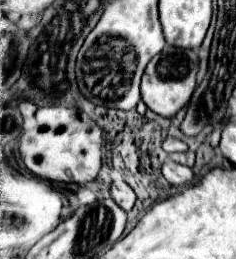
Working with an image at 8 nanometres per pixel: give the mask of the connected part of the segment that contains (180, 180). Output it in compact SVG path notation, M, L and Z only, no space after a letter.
M166 161L166 163L162 165L162 175L166 177L166 181L168 181L170 185L176 185L176 187L192 183L192 177L194 177L194 173L192 173L190 167L178 165L178 163L174 163L174 161Z

